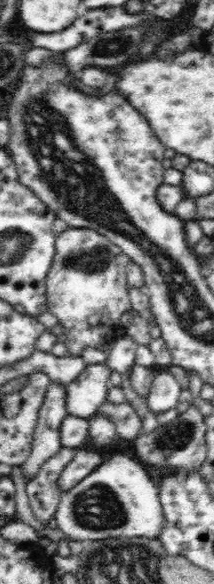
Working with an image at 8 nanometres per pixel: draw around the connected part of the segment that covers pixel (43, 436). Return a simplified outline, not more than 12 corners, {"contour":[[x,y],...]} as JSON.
{"contour":[[50,381],[38,414],[24,483],[62,449],[66,385]]}

